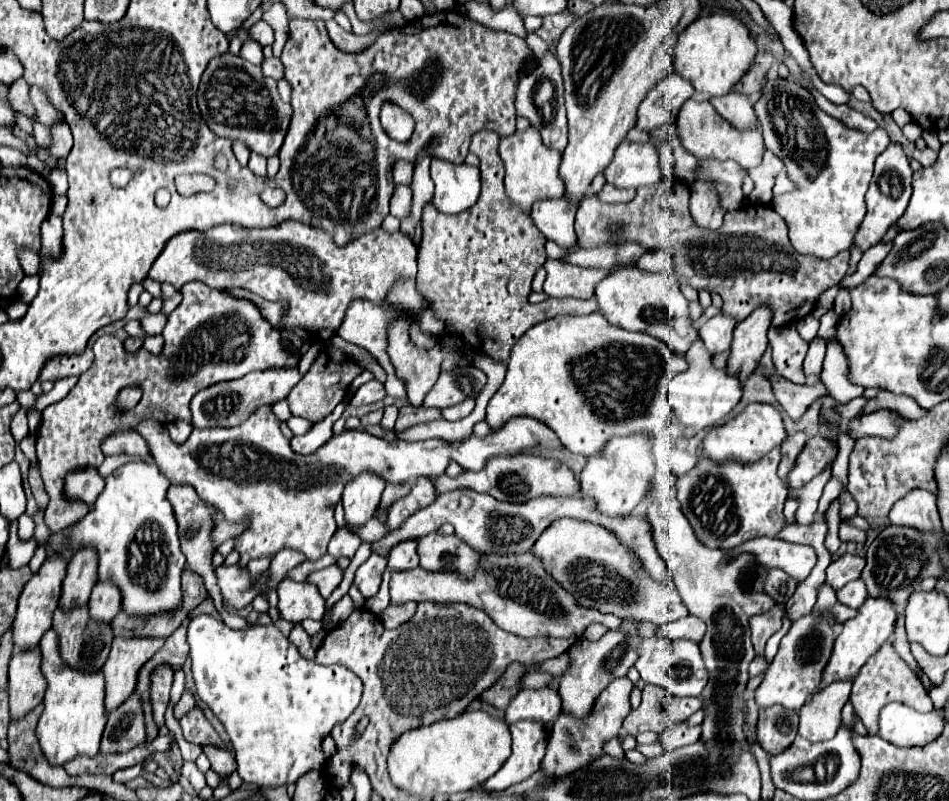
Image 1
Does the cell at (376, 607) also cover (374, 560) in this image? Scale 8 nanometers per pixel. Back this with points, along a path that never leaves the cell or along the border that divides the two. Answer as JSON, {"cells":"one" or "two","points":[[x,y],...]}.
{"cells":"two","points":[[366,600],[377,595],[382,583],[383,573],[386,571],[386,568],[388,568]]}

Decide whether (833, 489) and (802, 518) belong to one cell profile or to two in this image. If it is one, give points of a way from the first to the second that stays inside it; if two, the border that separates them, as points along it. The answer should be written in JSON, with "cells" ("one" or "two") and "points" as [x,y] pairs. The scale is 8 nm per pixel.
{"cells":"two","points":[[814,521],[815,513],[818,509],[819,499],[823,494],[825,485],[832,479],[832,477]]}

